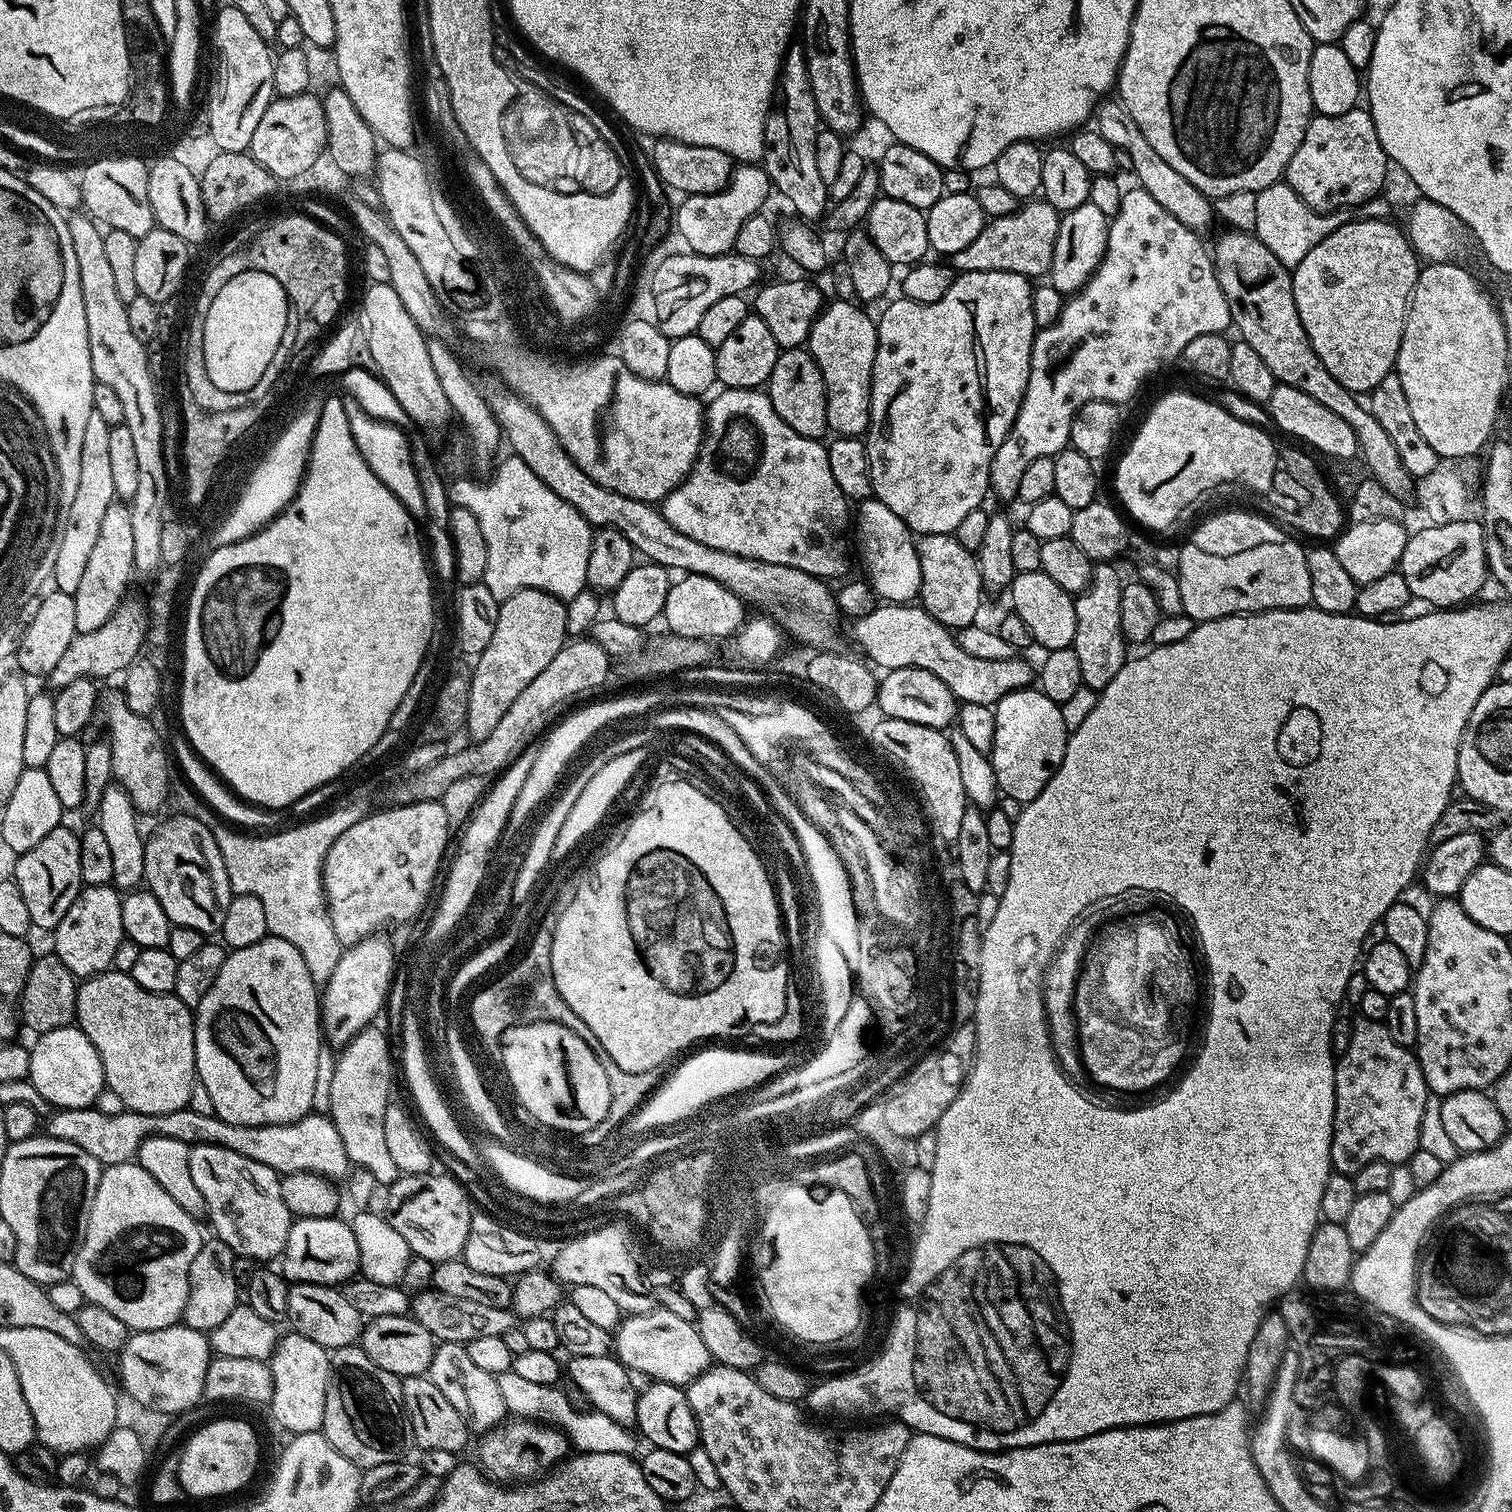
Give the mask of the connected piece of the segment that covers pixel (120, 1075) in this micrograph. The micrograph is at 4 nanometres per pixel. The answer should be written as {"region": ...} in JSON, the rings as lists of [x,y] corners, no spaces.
{"region":[[[115,970],[99,972],[96,976],[87,977],[79,985],[75,1023],[84,1031],[86,1038],[90,1038],[90,1042],[94,1042],[94,1050],[98,1050],[98,1058],[102,1058],[102,1070],[104,1071],[104,1082],[107,1091],[118,1094],[118,1098],[122,1098],[127,1111],[137,1112],[138,1114],[154,1114],[157,1116],[158,1114],[170,1114],[174,1110],[182,1110],[189,1107],[192,1088],[198,1083],[196,1074],[196,1047],[194,1046],[196,1022],[193,1009],[184,1005],[175,994],[142,990],[142,986],[138,986],[138,982],[134,982],[132,975],[127,972],[117,972]]]}

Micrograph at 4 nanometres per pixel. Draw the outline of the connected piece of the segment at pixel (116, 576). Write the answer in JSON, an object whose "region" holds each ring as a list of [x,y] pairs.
{"region":[[[117,502],[106,510],[102,527],[94,550],[90,554],[86,571],[74,596],[74,626],[77,632],[98,630],[110,614],[120,605],[120,601],[129,595],[128,583],[136,572],[134,566],[134,525],[131,521],[132,509],[127,503]]]}

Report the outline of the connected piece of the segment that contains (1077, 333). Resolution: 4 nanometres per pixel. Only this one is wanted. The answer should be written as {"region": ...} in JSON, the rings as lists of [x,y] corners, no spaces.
{"region":[[[1132,186],[1124,192],[1120,209],[1111,217],[1108,226],[1106,254],[1081,288],[1064,301],[1062,314],[1050,326],[1039,329],[1032,343],[1030,378],[1012,423],[1008,437],[998,446],[990,470],[990,488],[1000,500],[1016,500],[1018,482],[1026,466],[1038,458],[1054,457],[1069,447],[1070,426],[1074,414],[1091,400],[1109,400],[1111,404],[1124,403],[1171,360],[1179,361],[1186,342],[1194,342],[1198,334],[1221,334],[1229,331],[1232,319],[1230,306],[1222,294],[1216,277],[1213,257],[1204,249],[1197,233],[1182,226],[1166,206],[1154,202],[1145,188]]]}

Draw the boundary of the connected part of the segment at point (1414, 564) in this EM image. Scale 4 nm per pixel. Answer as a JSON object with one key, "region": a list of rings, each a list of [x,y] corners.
{"region":[[[1465,518],[1450,522],[1448,525],[1434,525],[1432,528],[1420,528],[1413,531],[1406,542],[1406,550],[1402,550],[1398,570],[1408,583],[1408,595],[1425,600],[1428,606],[1436,610],[1451,610],[1464,606],[1468,600],[1489,579],[1488,555],[1484,549],[1484,529],[1479,519]]]}

